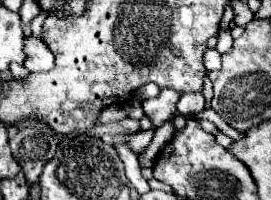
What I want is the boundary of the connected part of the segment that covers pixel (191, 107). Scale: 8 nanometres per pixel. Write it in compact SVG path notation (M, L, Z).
M185 93L177 101L177 113L185 115L185 117L195 115L203 109L205 109L205 97L201 93Z

